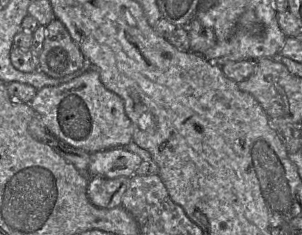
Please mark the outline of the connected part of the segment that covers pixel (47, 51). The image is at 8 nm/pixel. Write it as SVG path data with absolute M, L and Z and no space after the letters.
M55 19L45 27L43 47L38 54L39 71L53 78L78 71L86 59L64 24Z

